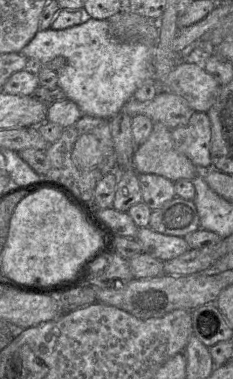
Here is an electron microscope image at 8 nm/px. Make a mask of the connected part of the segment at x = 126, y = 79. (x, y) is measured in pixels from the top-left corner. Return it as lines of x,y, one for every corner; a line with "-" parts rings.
89,18
86,22
81,23
79,25
75,25
73,27
69,27
62,30
54,30
52,28
49,28
47,30
39,29
38,32
35,34
33,39
22,48
22,50
19,52
25,57
29,59
38,60
42,63
48,63
55,59
58,56
62,56
67,60
67,64
61,68
59,68
56,72
58,74
58,83
57,86
60,87
66,95
66,98
72,100
75,102
78,107
80,108
83,115
89,115
94,117
100,117
110,120
112,117
114,117
117,113
119,113
123,107
123,105
129,101
131,98
133,98
133,95
135,91
146,81
153,80
154,79
154,44
146,44
143,42
122,42
117,39
115,39
110,33
109,33
109,23
107,20
99,20
95,18

